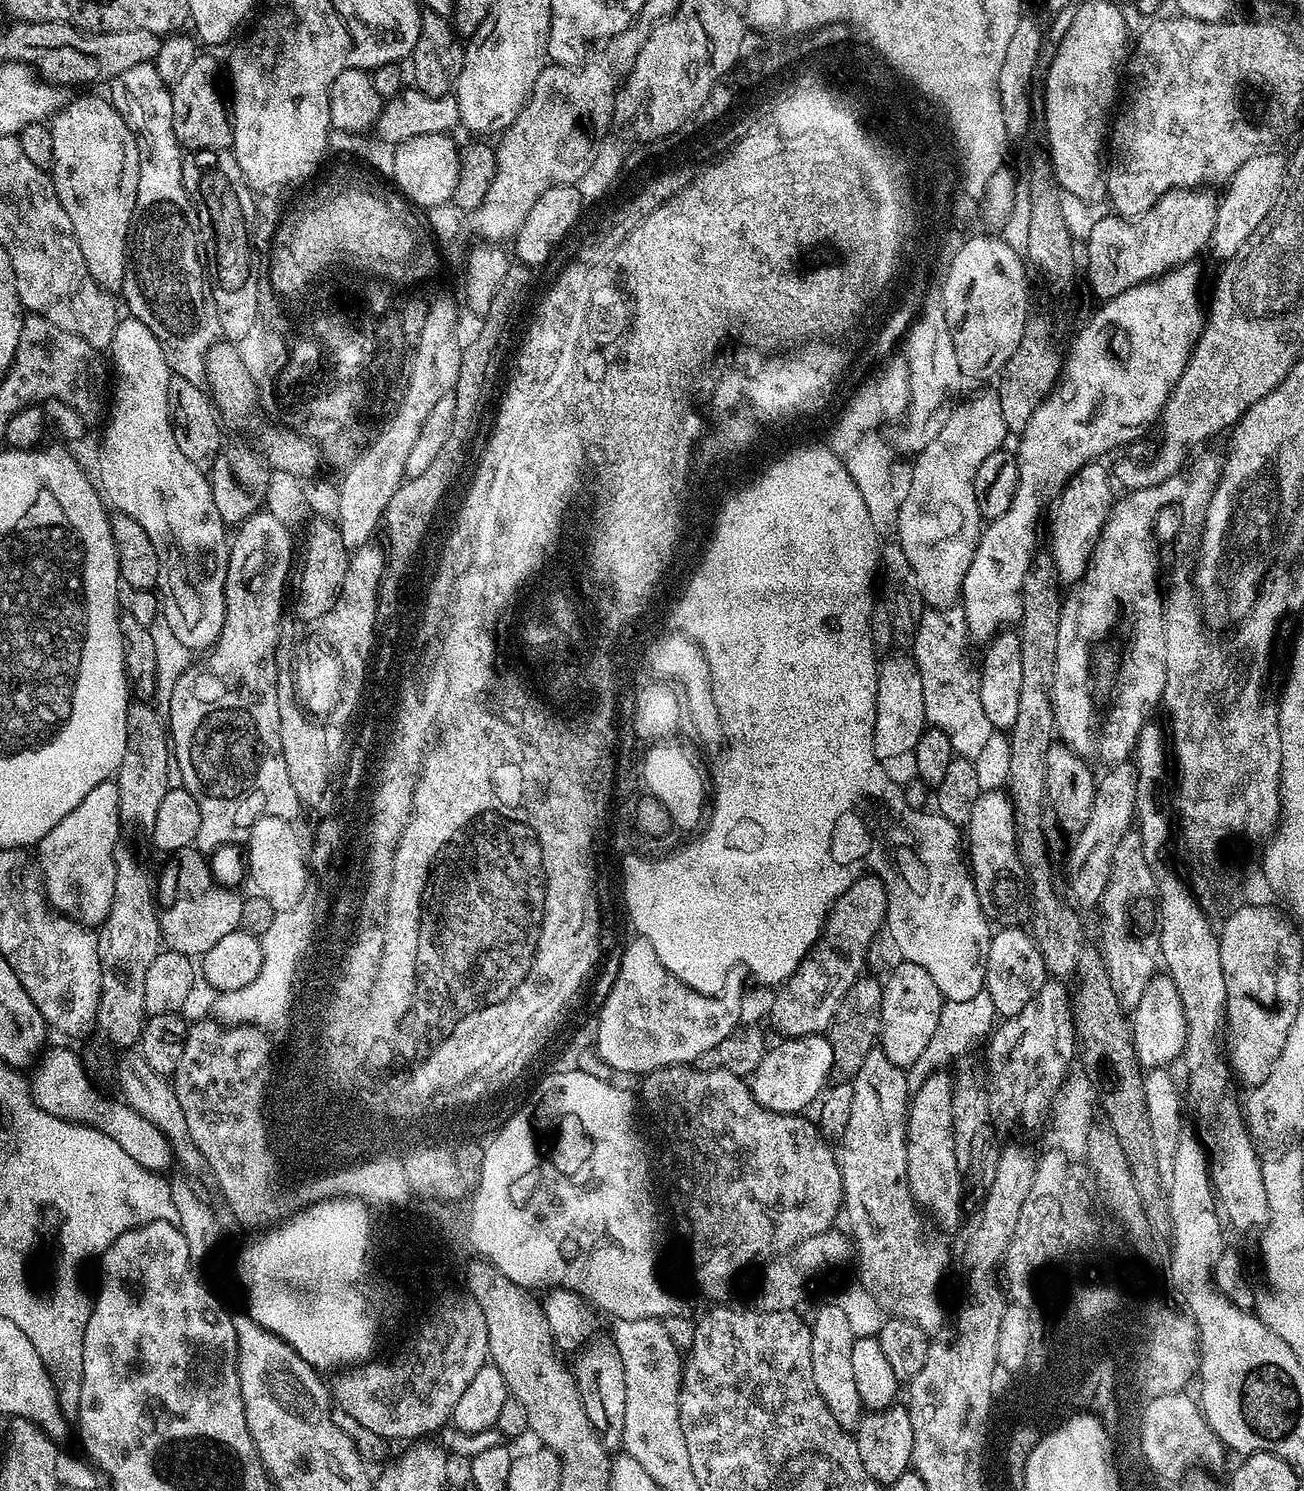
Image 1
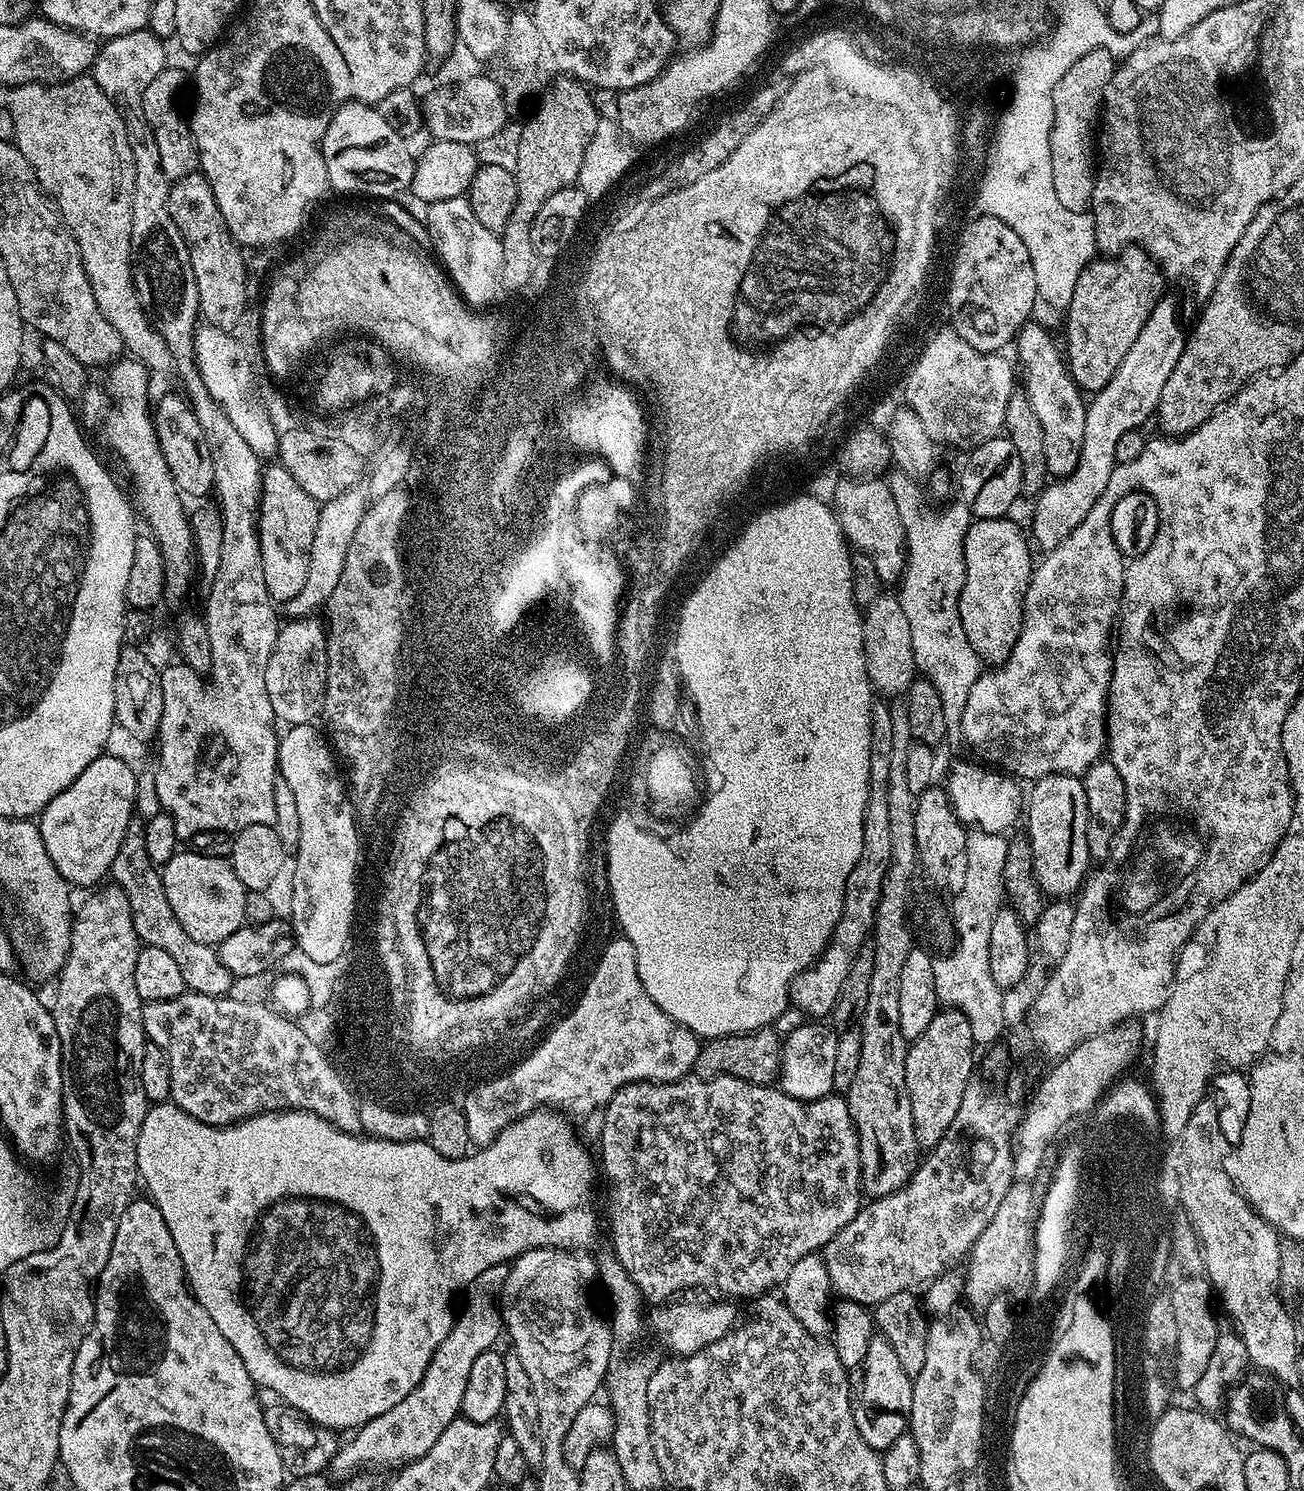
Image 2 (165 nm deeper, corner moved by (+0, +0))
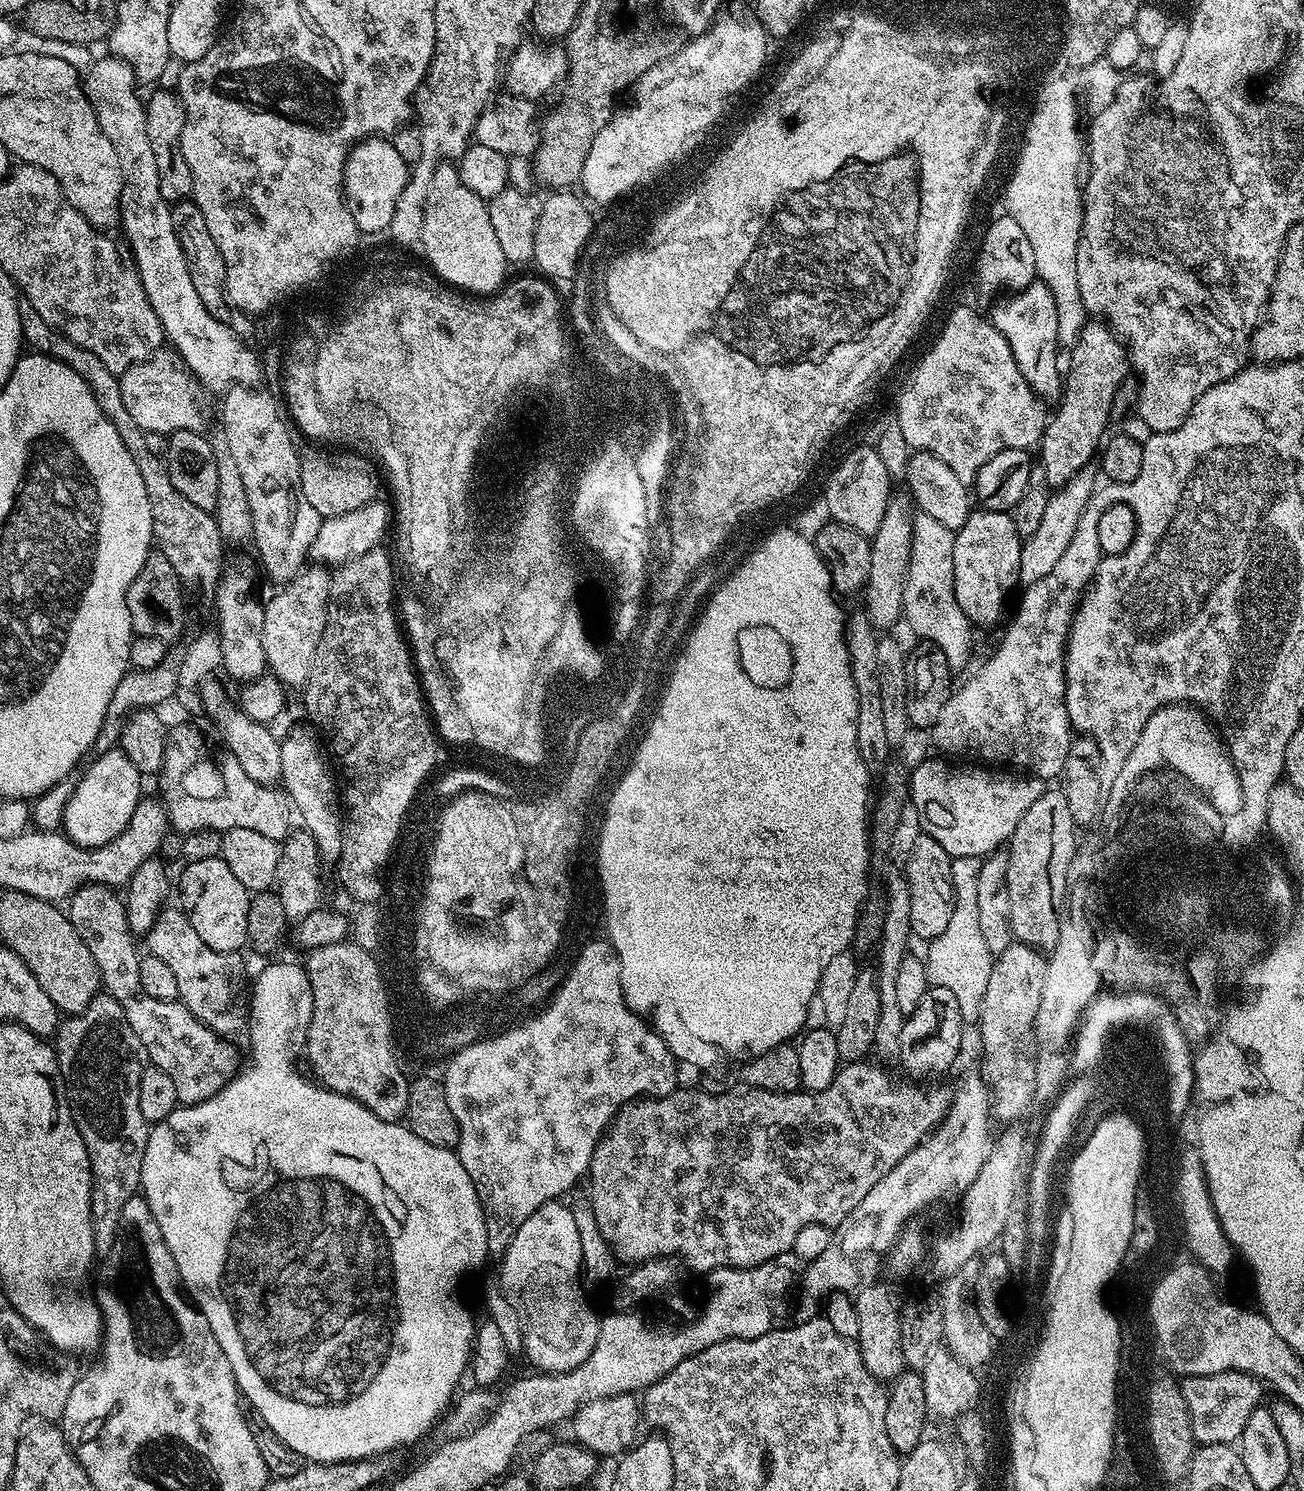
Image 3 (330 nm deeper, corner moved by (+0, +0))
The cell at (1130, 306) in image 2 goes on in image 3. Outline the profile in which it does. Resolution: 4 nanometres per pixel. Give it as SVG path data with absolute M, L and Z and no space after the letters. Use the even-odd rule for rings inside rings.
M1089 319L1075 344L1071 345L1070 352L1072 357L1066 360L1066 375L1062 380L1062 395L1055 405L1056 413L1053 416L1051 413L1045 423L1038 445L1039 467L1046 470L1052 486L1065 484L1070 477L1093 463L1092 455L1097 455L1106 436L1104 431L1108 428L1116 391L1130 376L1128 349L1103 319Z

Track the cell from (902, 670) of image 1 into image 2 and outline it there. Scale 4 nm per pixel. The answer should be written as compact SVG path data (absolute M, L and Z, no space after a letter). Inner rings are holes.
M881 594L865 607L864 618L864 657L868 680L873 689L884 696L903 697L912 681L917 679L918 669L914 658L914 646L910 642L910 626L902 611L899 595Z

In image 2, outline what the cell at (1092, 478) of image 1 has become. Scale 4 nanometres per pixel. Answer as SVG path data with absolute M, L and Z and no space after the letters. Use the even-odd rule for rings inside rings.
M1035 322L1022 325L1014 341L1015 348L1017 356L1015 359L1022 373L1022 391L1027 396L1032 409L1038 414L1038 422L1042 422L1042 434L1046 438L1048 475L1052 478L1067 478L1078 466L1078 458L1082 450L1082 434L1086 434L1088 409L1085 397L1079 386L1072 381L1072 375L1068 373L1061 347L1059 350L1052 341L1051 334L1042 325Z

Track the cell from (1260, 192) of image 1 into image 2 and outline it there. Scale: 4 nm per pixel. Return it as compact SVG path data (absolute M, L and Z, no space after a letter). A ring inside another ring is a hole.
M1161 298L1157 302L1146 326L1142 326L1138 338L1134 338L1134 346L1130 346L1126 358L1122 358L1122 366L1114 370L1114 378L1110 378L1102 391L1091 397L1078 466L1067 478L1053 479L1035 497L1036 509L1032 512L1030 536L1035 547L1041 548L1041 553L1054 551L1062 538L1066 538L1066 534L1070 534L1070 530L1090 514L1092 507L1104 500L1102 490L1109 488L1110 474L1117 465L1115 451L1118 438L1127 431L1143 429L1143 424L1153 419L1162 398L1162 386L1166 386L1166 378L1174 374L1174 366L1178 366L1178 358L1182 358L1186 339L1186 328L1184 332L1180 325L1180 308L1168 299Z

